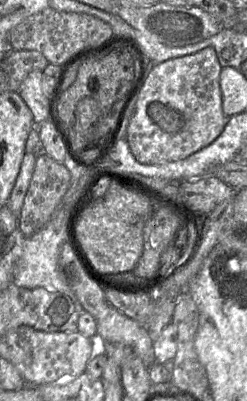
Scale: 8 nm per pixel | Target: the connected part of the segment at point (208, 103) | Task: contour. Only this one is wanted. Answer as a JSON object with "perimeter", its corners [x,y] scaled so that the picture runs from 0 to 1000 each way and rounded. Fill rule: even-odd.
{"perimeter":[[[854,117],[623,162],[567,224],[547,282],[510,329],[526,374],[559,404],[644,409],[745,397],[842,364],[895,334],[919,304],[899,274],[895,172],[874,130]]]}

